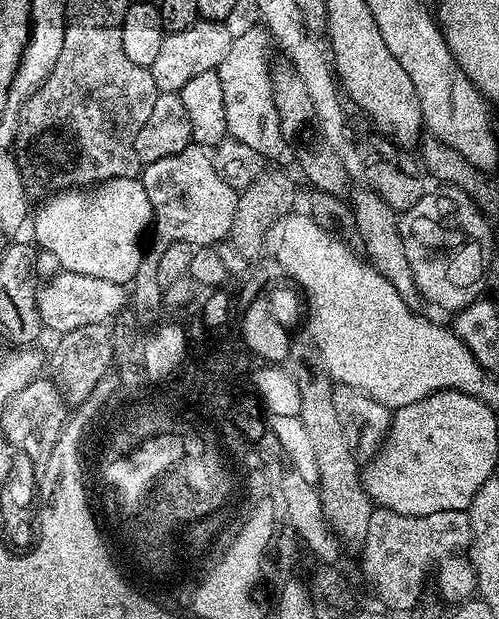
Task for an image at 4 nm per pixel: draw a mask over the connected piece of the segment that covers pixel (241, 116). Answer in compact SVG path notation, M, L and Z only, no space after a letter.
M262 27L247 28L243 33L236 35L229 46L229 54L221 58L217 69L221 78L221 91L225 94L225 122L227 123L227 135L237 142L245 142L252 150L257 150L264 161L292 159L291 147L285 142L281 134L281 122L277 114L277 106L273 102L273 86L271 85L271 48L273 52L273 40Z

